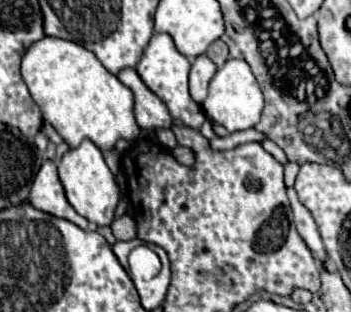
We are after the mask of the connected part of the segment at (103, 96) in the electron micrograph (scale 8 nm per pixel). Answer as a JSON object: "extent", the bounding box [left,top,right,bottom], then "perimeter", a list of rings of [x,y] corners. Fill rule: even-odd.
{"extent":[21,37,141,151],"perimeter":[[[43,37],[35,41],[21,59],[21,75],[41,115],[65,139],[69,147],[77,147],[83,139],[91,139],[101,151],[117,143],[117,139],[135,139],[141,129],[133,117],[133,93],[101,61],[77,45],[59,37]]]}

